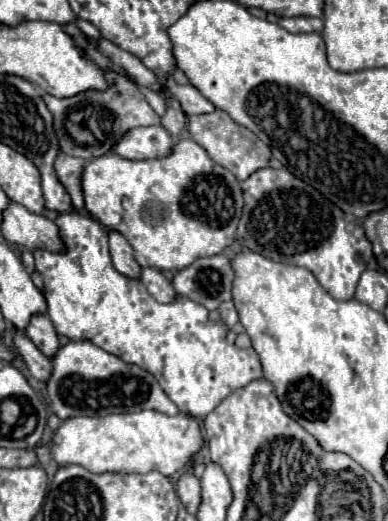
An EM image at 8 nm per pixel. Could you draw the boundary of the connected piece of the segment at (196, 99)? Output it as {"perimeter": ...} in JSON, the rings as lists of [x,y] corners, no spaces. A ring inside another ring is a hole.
{"perimeter":[[[171,75],[165,79],[165,89],[181,103],[181,107],[187,115],[211,113],[215,109],[213,103],[207,101],[193,85],[177,85],[177,83],[173,83]]]}

